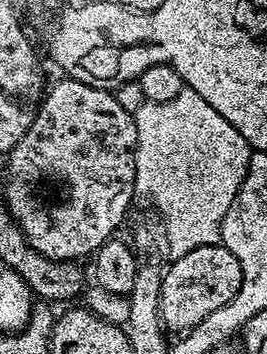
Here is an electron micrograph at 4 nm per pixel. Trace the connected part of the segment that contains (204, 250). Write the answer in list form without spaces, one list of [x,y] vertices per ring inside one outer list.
[[[216,243],[192,249],[192,253],[184,253],[184,257],[174,259],[171,264],[165,268],[160,293],[162,326],[170,333],[185,333],[200,325],[200,321],[220,309],[220,305],[232,301],[242,284],[240,261],[232,257],[227,247]]]

